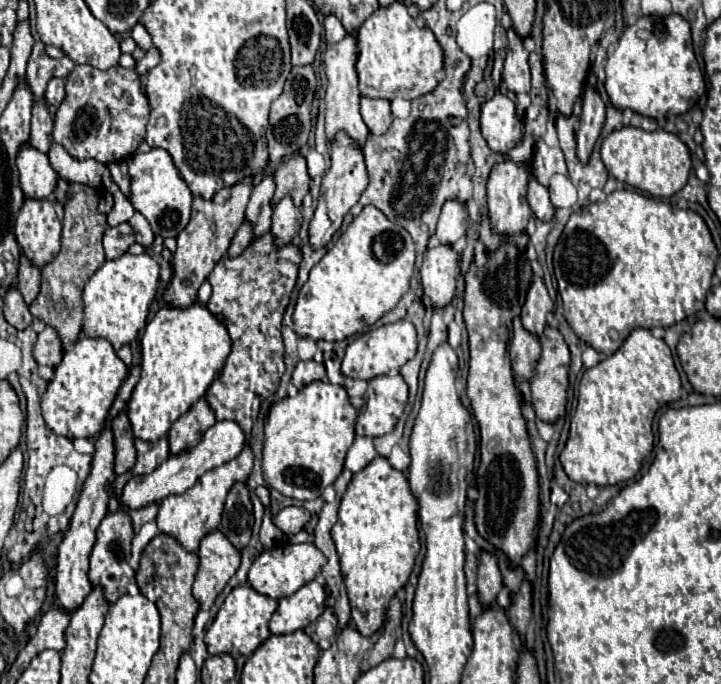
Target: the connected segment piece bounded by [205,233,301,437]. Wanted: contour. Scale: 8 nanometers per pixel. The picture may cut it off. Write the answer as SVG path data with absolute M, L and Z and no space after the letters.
M267 233L261 239L251 241L251 245L239 257L223 257L209 275L213 295L207 309L227 317L227 331L233 347L221 377L209 387L205 397L217 421L235 421L247 437L257 421L261 401L277 391L279 379L285 373L281 321L297 281L299 261L301 253L297 247L275 247L271 233Z

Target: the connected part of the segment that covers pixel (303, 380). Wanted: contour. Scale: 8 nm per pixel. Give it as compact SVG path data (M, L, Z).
M299 361L293 371L293 385L297 389L303 389L305 385L313 381L321 381L325 377L325 365L317 361Z

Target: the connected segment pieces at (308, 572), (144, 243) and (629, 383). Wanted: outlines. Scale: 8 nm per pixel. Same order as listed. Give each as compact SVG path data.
M283 543L279 547L273 549L265 549L251 565L249 569L249 585L261 593L267 595L271 599L281 599L287 597L291 593L295 593L297 589L301 589L305 583L313 581L315 575L321 571L321 567L327 563L325 555L313 545L313 543L301 543L301 545L293 545L293 543Z
M135 211L135 215L129 219L129 225L131 225L133 231L135 231L135 239L137 239L137 243L139 243L141 247L147 249L147 247L153 243L153 239L155 239L155 235L153 235L151 225L147 223L147 219L145 219L141 213Z
M633 329L611 357L587 369L581 377L569 439L559 455L567 477L597 487L633 479L653 451L651 423L655 413L679 397L681 379L667 343L655 339L647 329Z

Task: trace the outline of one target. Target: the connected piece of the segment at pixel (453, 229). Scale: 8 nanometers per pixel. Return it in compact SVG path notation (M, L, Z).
M447 201L443 205L439 223L437 223L437 239L443 245L455 245L469 227L469 215L459 201Z

